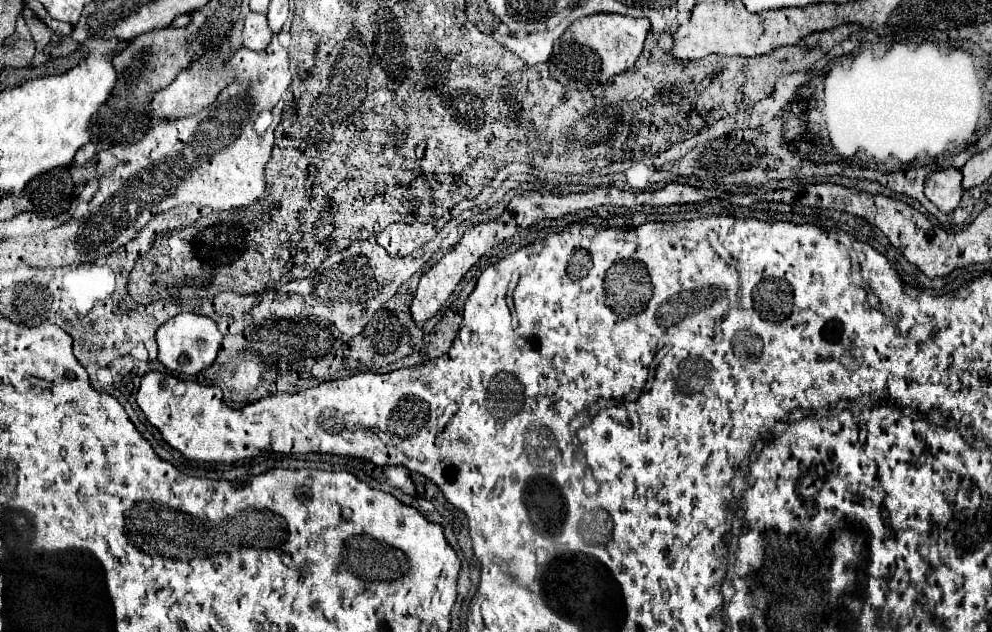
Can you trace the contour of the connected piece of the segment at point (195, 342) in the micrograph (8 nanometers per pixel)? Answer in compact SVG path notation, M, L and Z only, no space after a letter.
M179 313L167 323L163 323L157 331L157 345L159 345L159 361L163 367L175 373L185 373L185 375L197 375L203 369L211 367L217 351L221 347L223 335L217 329L217 323L209 317L193 315L193 313Z

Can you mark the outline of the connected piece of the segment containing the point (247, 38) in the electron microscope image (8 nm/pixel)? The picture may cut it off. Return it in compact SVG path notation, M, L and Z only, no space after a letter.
M249 13L243 29L243 45L251 51L263 51L269 45L269 41L271 41L271 29L267 25L267 17Z

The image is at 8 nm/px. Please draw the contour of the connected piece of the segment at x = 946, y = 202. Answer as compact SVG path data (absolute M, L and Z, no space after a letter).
M945 169L929 173L925 179L925 197L941 211L951 213L963 195L961 187L961 171Z

